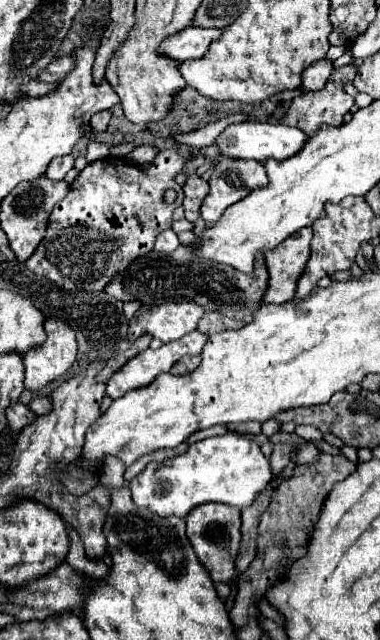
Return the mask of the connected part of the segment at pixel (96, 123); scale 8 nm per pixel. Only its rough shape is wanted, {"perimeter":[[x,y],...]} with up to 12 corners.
{"perimeter":[[111,112],[93,115],[89,124],[93,131],[106,132]]}

